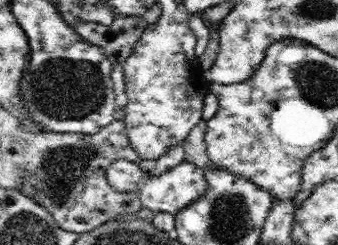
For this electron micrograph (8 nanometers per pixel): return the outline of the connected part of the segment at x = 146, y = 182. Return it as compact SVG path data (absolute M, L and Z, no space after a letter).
M127 160L115 161L109 165L106 177L107 185L115 191L121 193L136 193L141 200L142 207L151 210L153 213L171 213L175 216L181 210L189 207L193 201L199 201L199 197L204 196L207 191L207 182L202 168L197 165L184 161L174 165L174 167L162 175L151 176L143 173L141 164Z

